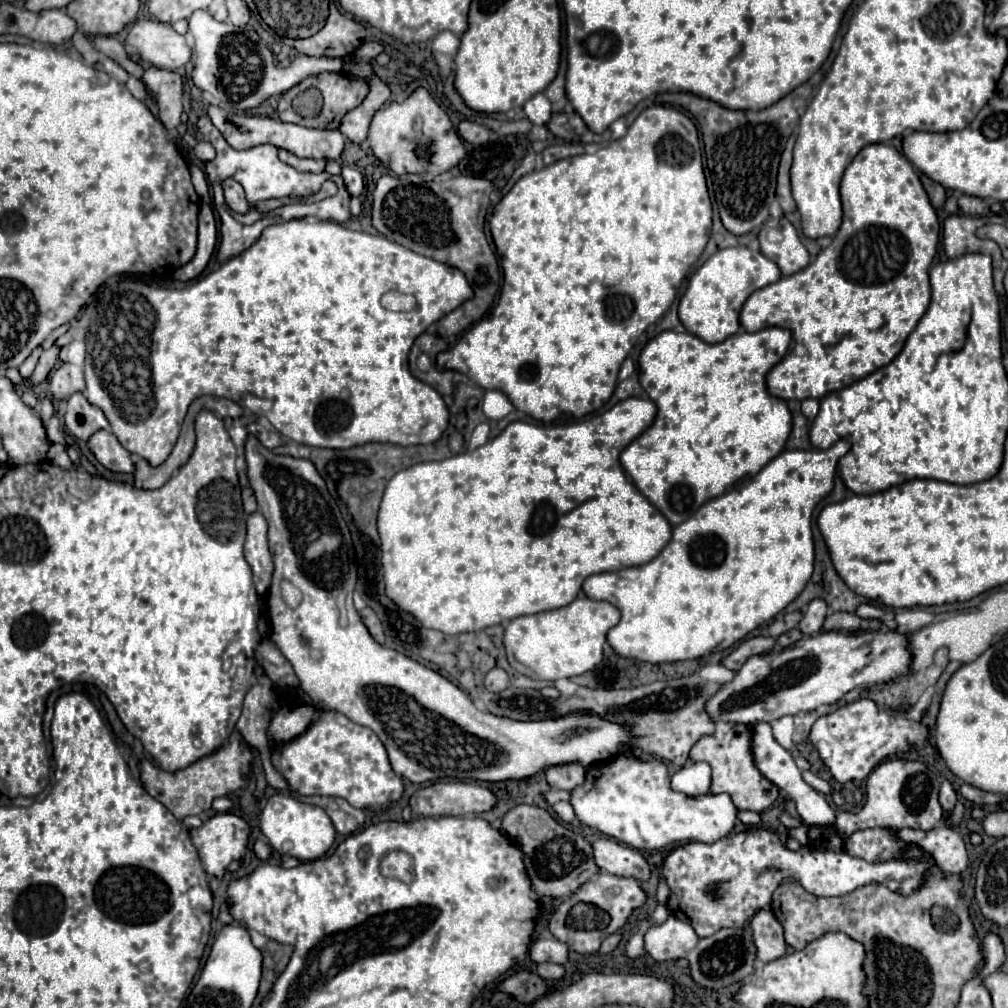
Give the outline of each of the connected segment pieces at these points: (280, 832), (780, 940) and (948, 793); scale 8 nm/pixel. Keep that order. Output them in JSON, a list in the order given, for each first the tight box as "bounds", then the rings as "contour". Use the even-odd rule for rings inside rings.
[{"bounds":[260,792,336,862],"contour":[[[276,792],[274,796],[268,798],[264,810],[260,812],[260,830],[264,832],[270,846],[278,854],[294,856],[300,862],[308,862],[308,860],[316,860],[316,858],[324,856],[336,838],[334,824],[322,808],[304,804],[284,792]]]},{"bounds":[750,910,786,962],"contour":[[[760,910],[752,918],[750,928],[754,932],[760,962],[772,962],[772,960],[786,954],[784,930],[782,930],[782,924],[776,920],[776,916],[772,912]]]},{"bounds":[940,780,956,810],"contour":[[[944,780],[942,782],[942,788],[940,788],[940,804],[942,804],[942,808],[944,810],[952,810],[954,808],[954,804],[956,804],[956,792],[954,792],[954,788],[952,788],[952,784],[948,782],[948,780]]]}]

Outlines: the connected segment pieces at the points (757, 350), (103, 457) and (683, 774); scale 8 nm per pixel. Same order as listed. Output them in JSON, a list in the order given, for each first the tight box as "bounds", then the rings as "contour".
[{"bounds":[620,328,792,526],"contour":[[[764,328],[764,330],[752,332],[752,334],[750,332],[734,334],[720,344],[706,344],[706,342],[702,342],[700,338],[696,338],[688,332],[680,334],[680,332],[674,332],[674,330],[666,330],[666,332],[658,334],[654,340],[650,340],[648,346],[642,350],[640,360],[638,360],[640,362],[640,384],[646,390],[646,394],[656,402],[658,414],[656,414],[654,424],[644,434],[640,434],[620,454],[620,462],[622,462],[622,468],[628,472],[628,476],[632,478],[632,482],[636,484],[636,488],[648,498],[650,504],[654,504],[668,518],[670,524],[676,526],[676,524],[684,522],[688,516],[692,516],[692,512],[696,512],[696,508],[700,508],[700,504],[704,504],[704,502],[708,502],[716,496],[722,496],[726,492],[726,488],[730,488],[742,476],[746,476],[746,474],[754,476],[756,472],[760,472],[760,468],[764,468],[764,464],[768,464],[768,460],[772,460],[772,456],[778,456],[784,450],[784,444],[786,444],[790,430],[792,430],[792,414],[790,414],[784,400],[780,400],[780,398],[776,398],[768,392],[766,374],[772,370],[772,366],[776,366],[786,356],[788,346],[790,346],[790,338],[792,338],[792,334],[786,328]]]},{"bounds":[88,432,134,472],"contour":[[[94,432],[88,438],[88,448],[104,468],[112,472],[134,472],[130,452],[122,448],[122,444],[116,440],[112,432]]]},{"bounds":[672,762,710,796],"contour":[[[704,762],[686,764],[672,776],[672,790],[688,794],[688,796],[700,796],[706,794],[710,788],[710,766]]]}]

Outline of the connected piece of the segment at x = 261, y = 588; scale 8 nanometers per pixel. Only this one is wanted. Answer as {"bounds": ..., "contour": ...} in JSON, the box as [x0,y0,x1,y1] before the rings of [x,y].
{"bounds":[244,512,274,596],"contour":[[[252,512],[246,518],[246,526],[248,526],[248,536],[244,544],[244,556],[254,572],[256,590],[260,596],[264,596],[268,592],[272,570],[274,570],[272,556],[268,552],[268,540],[266,540],[268,524],[260,512]]]}

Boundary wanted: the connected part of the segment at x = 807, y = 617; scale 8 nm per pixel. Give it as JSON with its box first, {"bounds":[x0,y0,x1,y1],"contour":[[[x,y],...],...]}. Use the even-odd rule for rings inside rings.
{"bounds":[798,598,828,636],"contour":[[[816,598],[816,600],[812,600],[812,602],[808,604],[808,608],[806,608],[806,612],[804,612],[804,618],[800,620],[800,626],[798,626],[798,628],[800,628],[802,634],[806,634],[806,636],[818,634],[818,632],[822,630],[822,626],[824,626],[826,616],[828,616],[828,606],[826,606],[826,602],[820,600],[820,598]]]}

